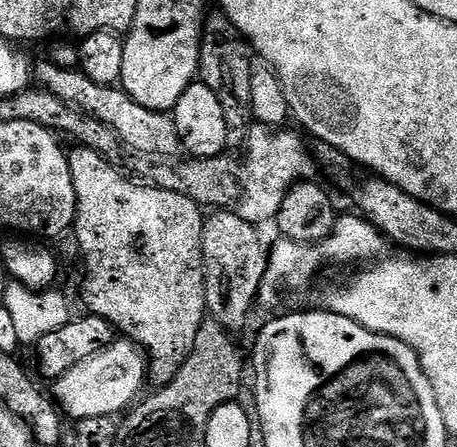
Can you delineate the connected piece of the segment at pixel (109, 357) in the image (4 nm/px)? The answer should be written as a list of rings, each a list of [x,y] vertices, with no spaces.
[[[118,337],[100,353],[80,361],[80,365],[75,365],[73,369],[68,369],[68,373],[53,380],[52,395],[57,406],[67,416],[71,415],[71,420],[105,415],[118,417],[139,398],[138,390],[141,389],[142,382],[145,384],[147,379],[148,360],[143,348],[125,337]]]

